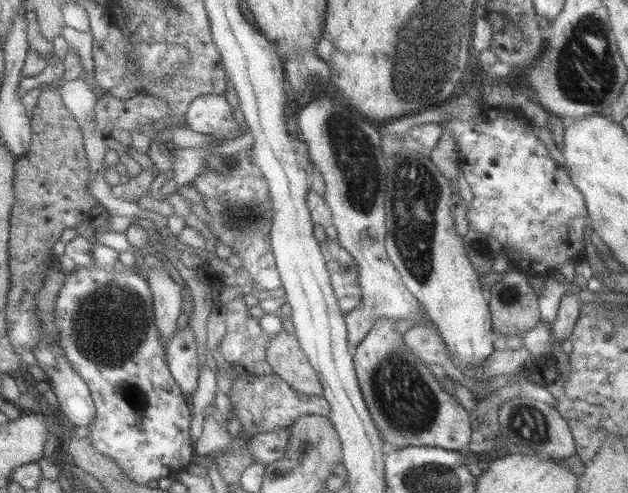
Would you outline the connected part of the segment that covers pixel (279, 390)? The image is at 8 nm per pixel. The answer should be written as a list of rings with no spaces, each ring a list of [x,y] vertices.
[[[241,371],[233,379],[231,393],[228,396],[234,420],[240,421],[243,431],[249,431],[254,436],[290,428],[297,417],[306,414],[328,416],[331,413],[331,405],[324,396],[309,396],[300,393],[275,374],[254,375]]]

